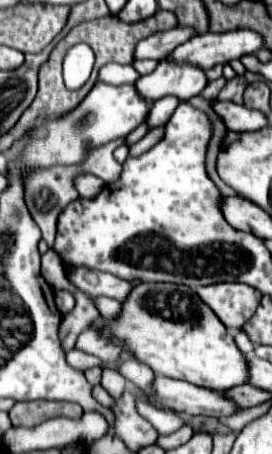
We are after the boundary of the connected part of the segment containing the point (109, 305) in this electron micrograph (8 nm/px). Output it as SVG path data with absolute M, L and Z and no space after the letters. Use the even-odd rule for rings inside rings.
M101 296L101 298L95 298L95 308L99 310L101 316L105 316L105 318L113 318L113 316L121 310L121 304L119 304L117 300L113 300L113 298L105 298L105 296Z

